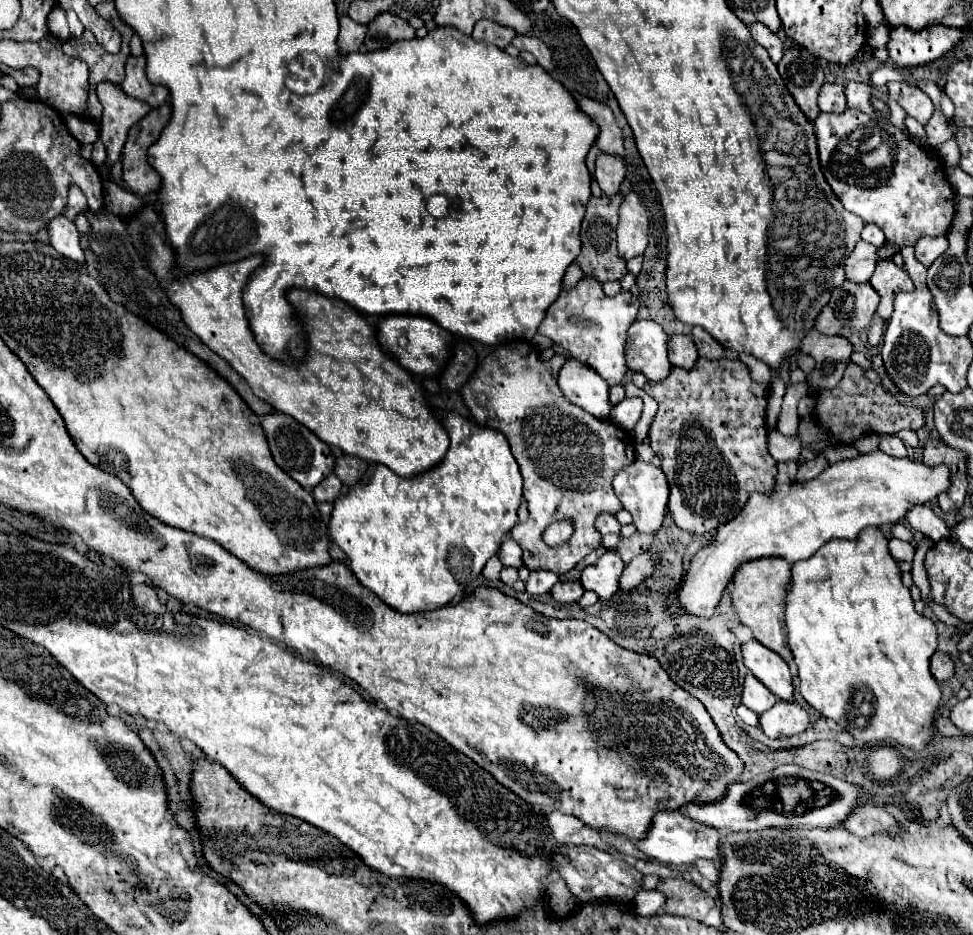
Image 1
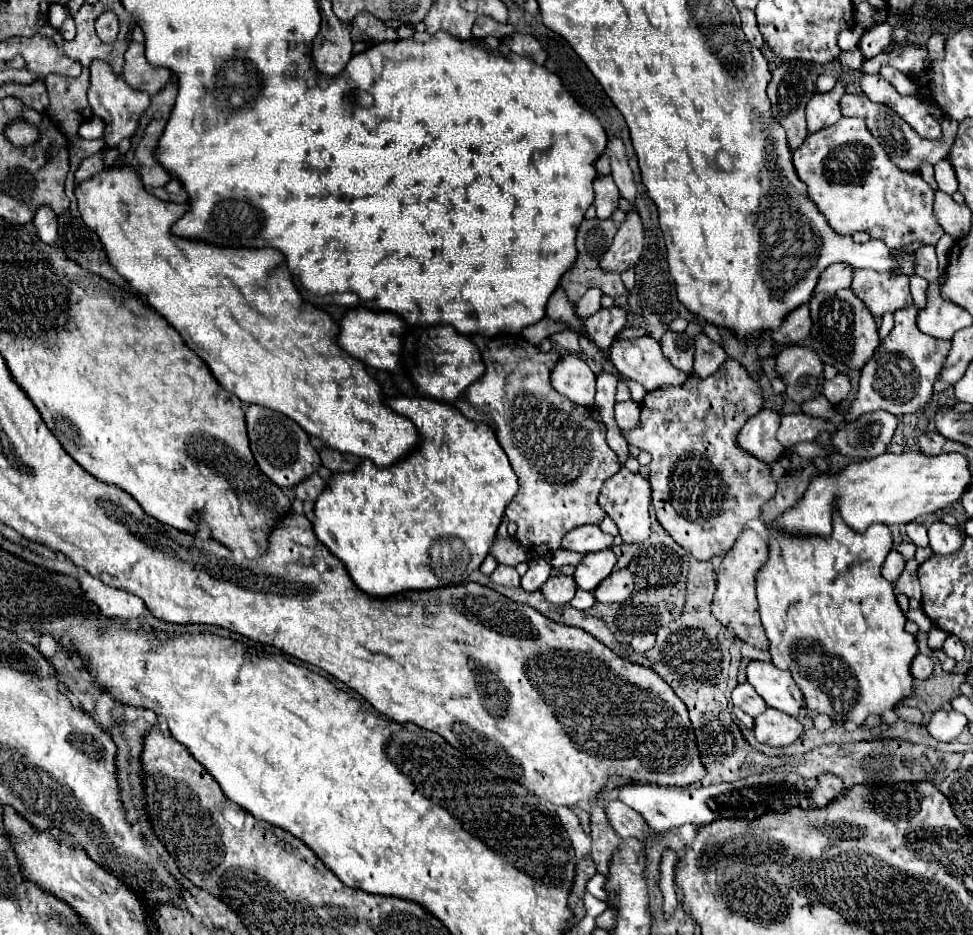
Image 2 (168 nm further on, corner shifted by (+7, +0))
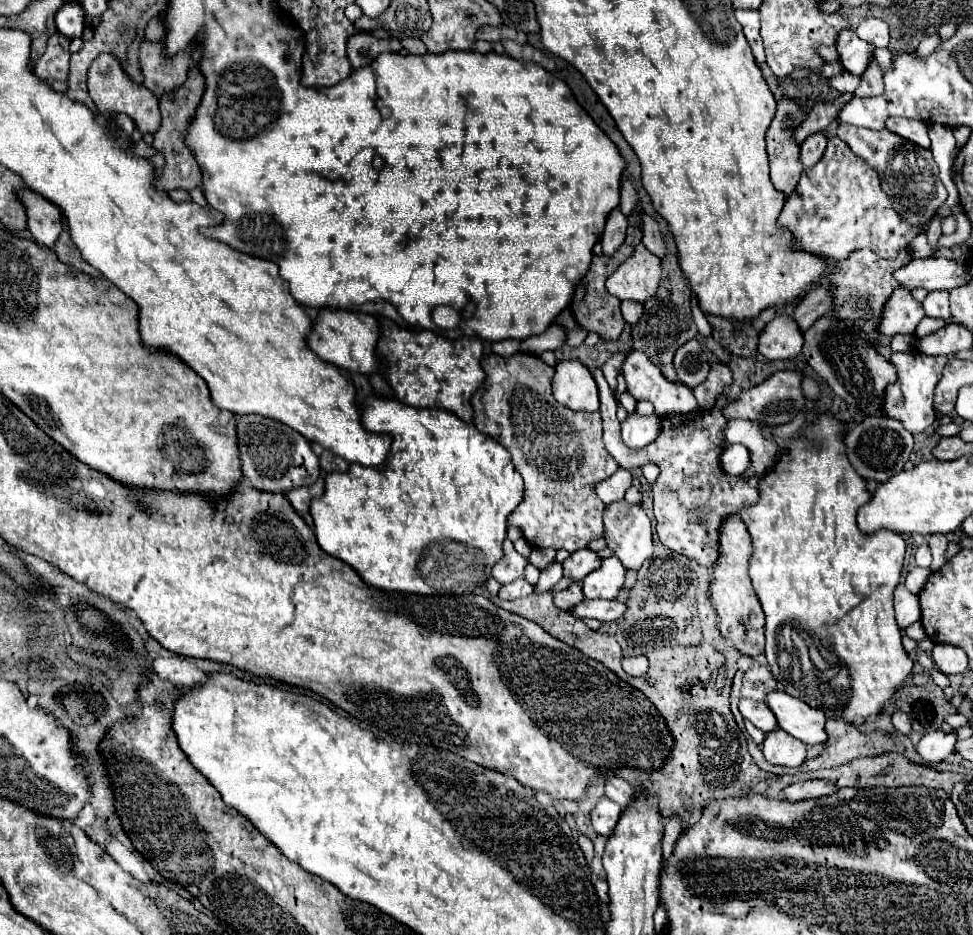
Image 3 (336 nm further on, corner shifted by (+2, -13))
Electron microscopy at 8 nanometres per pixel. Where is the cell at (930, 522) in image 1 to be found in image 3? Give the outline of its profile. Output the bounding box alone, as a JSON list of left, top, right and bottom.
[915,544,931,568]

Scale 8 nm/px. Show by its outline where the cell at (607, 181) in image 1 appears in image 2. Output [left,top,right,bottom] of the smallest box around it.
[594,175,620,219]

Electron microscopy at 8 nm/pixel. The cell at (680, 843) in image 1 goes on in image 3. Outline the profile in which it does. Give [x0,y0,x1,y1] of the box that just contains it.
[591,796,621,836]

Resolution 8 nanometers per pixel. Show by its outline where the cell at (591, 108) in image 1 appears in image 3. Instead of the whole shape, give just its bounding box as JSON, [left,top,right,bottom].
[641,214,667,260]

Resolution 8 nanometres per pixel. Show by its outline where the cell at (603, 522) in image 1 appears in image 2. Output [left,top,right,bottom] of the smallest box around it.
[562,525,612,553]

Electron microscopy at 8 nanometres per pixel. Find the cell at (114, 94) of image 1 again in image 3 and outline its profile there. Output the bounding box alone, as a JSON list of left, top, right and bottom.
[89,54,161,134]

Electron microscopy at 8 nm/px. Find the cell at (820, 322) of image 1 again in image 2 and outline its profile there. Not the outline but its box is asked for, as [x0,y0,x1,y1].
[772,305,812,345]

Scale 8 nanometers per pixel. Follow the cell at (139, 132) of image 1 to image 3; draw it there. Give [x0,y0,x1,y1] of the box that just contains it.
[153,64,205,190]

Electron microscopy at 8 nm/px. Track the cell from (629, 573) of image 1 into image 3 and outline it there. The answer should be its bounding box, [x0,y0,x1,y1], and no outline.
[567,600,625,622]

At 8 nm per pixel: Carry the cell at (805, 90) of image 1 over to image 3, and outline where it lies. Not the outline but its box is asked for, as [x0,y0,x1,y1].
[767,100,805,200]

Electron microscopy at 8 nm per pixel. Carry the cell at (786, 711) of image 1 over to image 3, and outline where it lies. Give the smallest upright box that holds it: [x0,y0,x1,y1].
[761,730,807,766]

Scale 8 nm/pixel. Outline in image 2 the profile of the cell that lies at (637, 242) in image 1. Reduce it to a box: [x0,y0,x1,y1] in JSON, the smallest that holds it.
[600,209,644,273]

